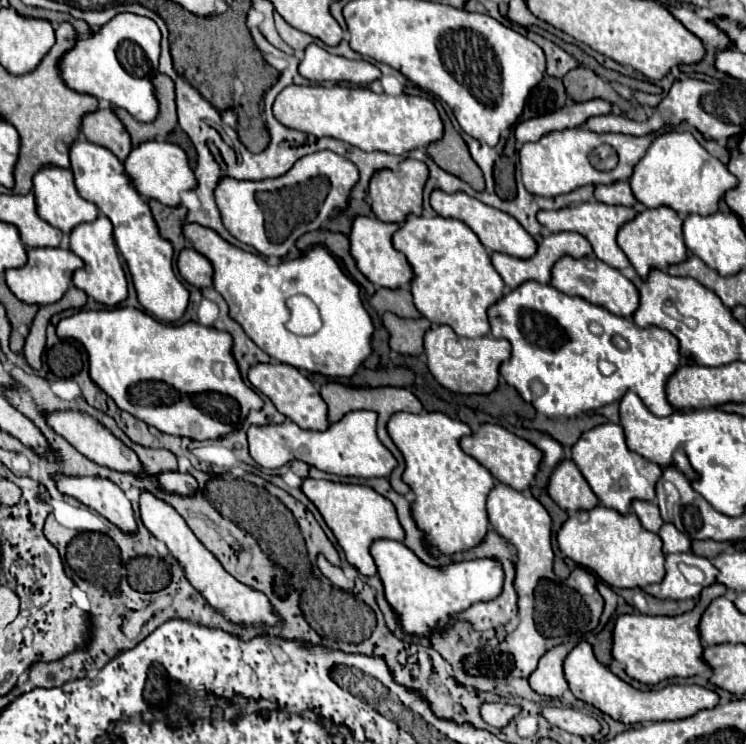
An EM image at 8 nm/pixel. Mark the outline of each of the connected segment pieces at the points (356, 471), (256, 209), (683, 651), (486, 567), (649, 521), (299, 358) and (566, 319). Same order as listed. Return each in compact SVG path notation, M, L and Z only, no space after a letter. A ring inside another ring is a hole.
M350 411L326 431L306 431L290 419L280 425L252 425L246 433L248 451L250 457L266 469L278 469L290 459L300 459L320 471L340 477L388 477L396 467L396 459L376 437L376 417L374 411Z
M316 151L312 155L306 155L304 159L298 159L292 167L292 171L276 177L276 179L262 179L262 181L240 181L240 179L220 179L216 185L214 197L216 205L222 213L224 227L244 245L254 247L264 257L284 257L298 237L302 237L308 231L314 231L322 225L322 221L332 213L332 209L344 209L348 203L350 187L358 181L358 169L356 165L332 151Z
M710 585L702 591L698 605L676 617L660 617L660 615L620 615L614 625L612 633L612 657L624 665L628 677L644 683L656 685L668 677L692 677L708 671L708 665L702 661L702 645L698 635L698 621L704 609L710 605L712 599L726 593L724 585Z
M378 539L372 543L370 555L378 567L384 597L406 635L432 637L448 617L466 611L476 601L494 599L502 589L504 573L494 559L474 559L452 563L446 569L434 569L424 565L404 543L390 539Z
M634 499L630 507L632 507L632 511L638 515L640 523L642 523L648 531L658 533L660 525L664 523L664 521L662 521L662 517L660 517L658 505L654 505L654 503L650 503L650 501L640 501L640 499Z
M184 223L182 233L192 249L200 251L200 255L212 263L214 289L226 299L230 317L238 321L246 335L274 361L288 363L308 373L322 373L326 377L350 377L370 355L374 327L362 305L360 289L348 275L344 275L340 263L326 247L316 245L298 259L270 260L224 243L216 231L208 231L208 227L200 227L198 223ZM292 295L306 295L316 303L324 323L316 335L296 337L286 329L286 299Z
M524 281L520 287L506 293L488 309L488 317L490 333L496 339L508 339L512 345L512 357L500 365L500 375L524 401L532 403L536 411L550 417L576 417L582 411L618 401L628 389L634 389L642 403L658 417L666 417L674 411L668 405L664 383L680 365L680 353L678 341L668 331L658 327L636 327L632 319L612 315L582 297L568 297L552 285L538 281Z

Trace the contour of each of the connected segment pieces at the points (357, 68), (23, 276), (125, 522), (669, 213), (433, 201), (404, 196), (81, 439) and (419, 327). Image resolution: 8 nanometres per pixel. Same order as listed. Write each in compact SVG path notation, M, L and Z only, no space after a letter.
M310 43L300 63L300 75L310 81L350 81L356 85L368 85L380 77L380 69L368 61L350 61L340 55L332 55L326 49Z
M34 247L34 249L28 249L28 261L24 267L16 267L16 269L6 271L6 285L24 303L48 305L48 303L56 303L66 293L70 279L72 279L72 273L80 267L84 267L84 261L68 249Z
M56 475L58 491L78 499L82 505L90 507L92 511L100 513L104 519L114 523L122 533L134 535L136 521L134 511L120 487L116 487L108 479L100 477L62 477Z
M670 207L644 209L632 221L628 221L620 227L620 231L616 235L616 241L618 241L618 247L630 259L630 263L634 265L636 273L644 279L646 279L650 267L658 267L658 269L666 271L668 265L680 263L688 257L688 249L682 241L682 219Z
M434 189L430 193L430 205L432 209L442 215L442 217L452 217L452 219L458 219L462 223L466 223L480 239L480 243L488 249L488 251L498 251L498 253L506 253L506 255L512 255L512 257L520 257L520 259L528 259L536 253L536 241L522 229L522 225L510 217L508 213L504 211L498 211L494 207L488 207L484 205L482 201L466 195L464 191L458 191L458 193L444 193L440 189Z
M404 159L396 169L378 169L368 187L370 207L380 221L386 223L402 223L408 213L422 213L422 187L428 179L428 167L416 159Z
M60 411L60 413L52 413L46 417L48 425L58 433L62 435L70 445L74 445L82 455L86 457L92 457L94 463L102 465L102 467L108 467L112 471L132 471L134 477L138 479L144 479L148 477L148 473L144 471L140 459L136 457L136 453L126 447L122 441L118 441L108 429L104 429L104 425L100 425L96 419L92 419L90 415L86 413L78 413L78 411Z
M384 313L382 323L390 331L390 339L388 339L390 349L394 349L402 355L424 353L422 337L424 337L426 329L430 327L428 319L424 319L424 317L420 317L420 319L400 319L398 315Z

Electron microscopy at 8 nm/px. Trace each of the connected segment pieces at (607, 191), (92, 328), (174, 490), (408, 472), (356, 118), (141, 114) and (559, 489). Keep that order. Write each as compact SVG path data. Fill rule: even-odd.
M616 181L610 185L596 185L594 199L600 203L606 203L606 205L628 205L628 207L632 207L636 203L628 181Z
M112 307L100 311L78 311L70 317L60 319L56 335L72 337L80 341L88 353L88 373L90 379L126 413L144 421L150 427L166 435L188 437L196 441L218 439L236 429L252 409L262 409L260 395L248 387L230 355L232 337L226 331L214 327L204 327L200 323L188 321L182 325L162 323L144 311L132 307ZM214 363L222 363L222 377L212 371ZM196 401L204 401L204 409Z
M160 471L154 475L158 479L158 489L172 495L194 495L198 489L196 479L190 473L180 471Z
M438 411L418 415L398 412L388 421L388 435L406 461L402 479L416 495L412 517L424 533L424 543L432 557L468 551L488 533L486 497L494 487L494 477L460 449L458 441L468 433L472 433L468 425Z
M290 85L276 97L272 113L284 127L316 137L334 137L362 151L384 151L392 155L428 147L428 143L434 143L442 135L442 119L432 101L406 93L398 97L378 95L368 87Z
M118 13L88 37L76 39L76 47L60 59L60 77L70 89L94 95L98 99L108 99L114 107L126 109L136 121L148 123L158 115L158 101L150 83L150 79L158 73L158 57L158 25L136 13Z
M562 459L556 465L556 469L552 471L548 479L546 493L566 513L580 511L580 509L592 509L598 505L598 497L592 493L580 469L570 459Z

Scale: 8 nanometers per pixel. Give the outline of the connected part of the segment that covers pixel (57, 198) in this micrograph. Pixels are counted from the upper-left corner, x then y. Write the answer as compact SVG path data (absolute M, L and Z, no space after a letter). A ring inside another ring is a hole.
M42 167L34 173L32 177L32 183L34 183L34 197L36 197L36 209L38 209L38 215L50 223L52 227L60 229L62 233L70 233L76 225L80 223L88 223L88 221L94 221L96 215L98 215L98 209L96 205L88 203L86 199L82 199L74 187L74 181L72 181L72 171L70 169L62 169L62 167Z

